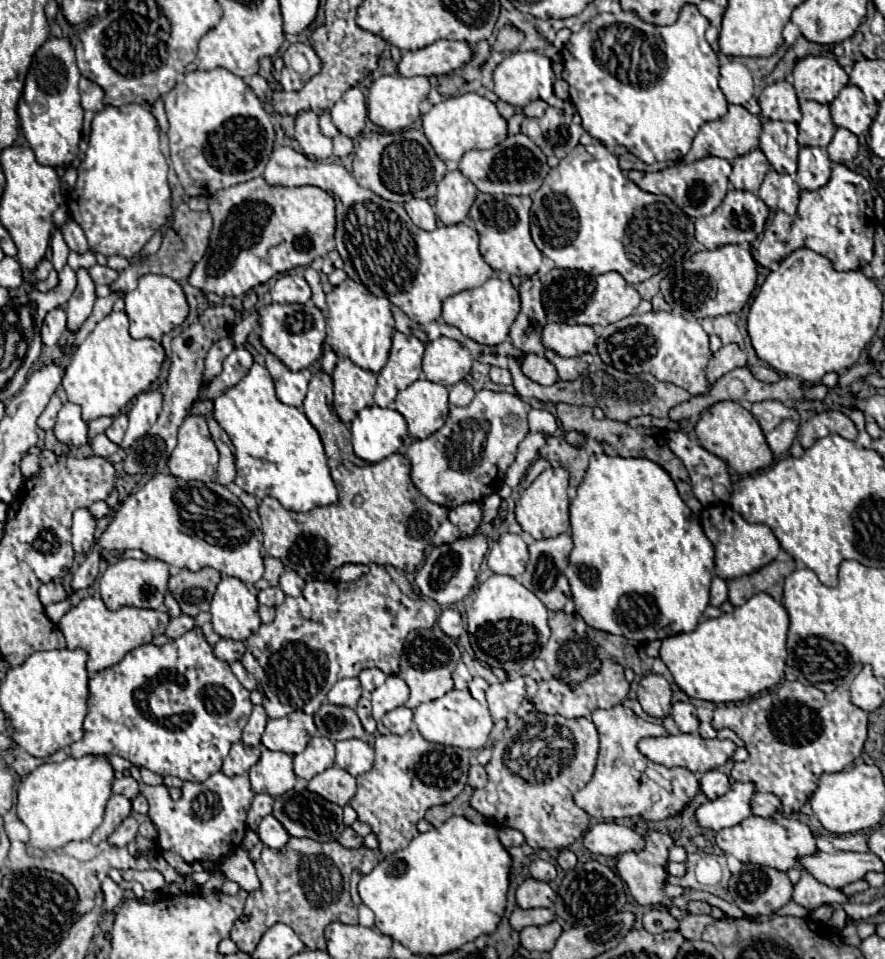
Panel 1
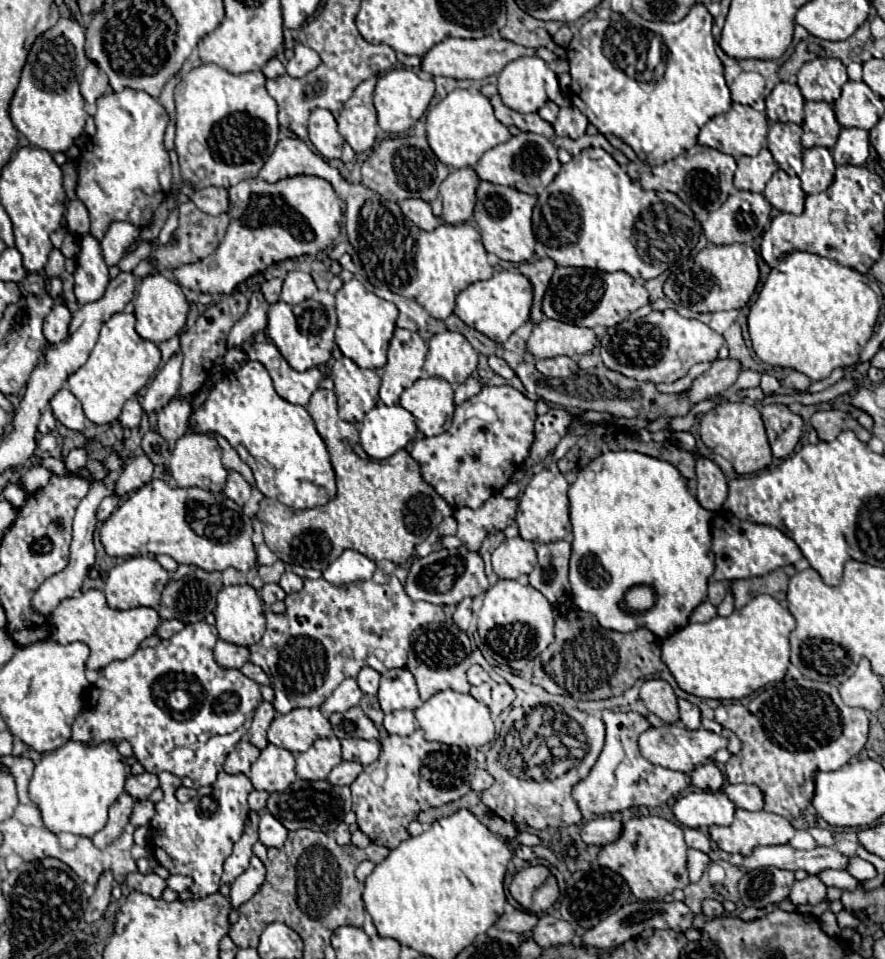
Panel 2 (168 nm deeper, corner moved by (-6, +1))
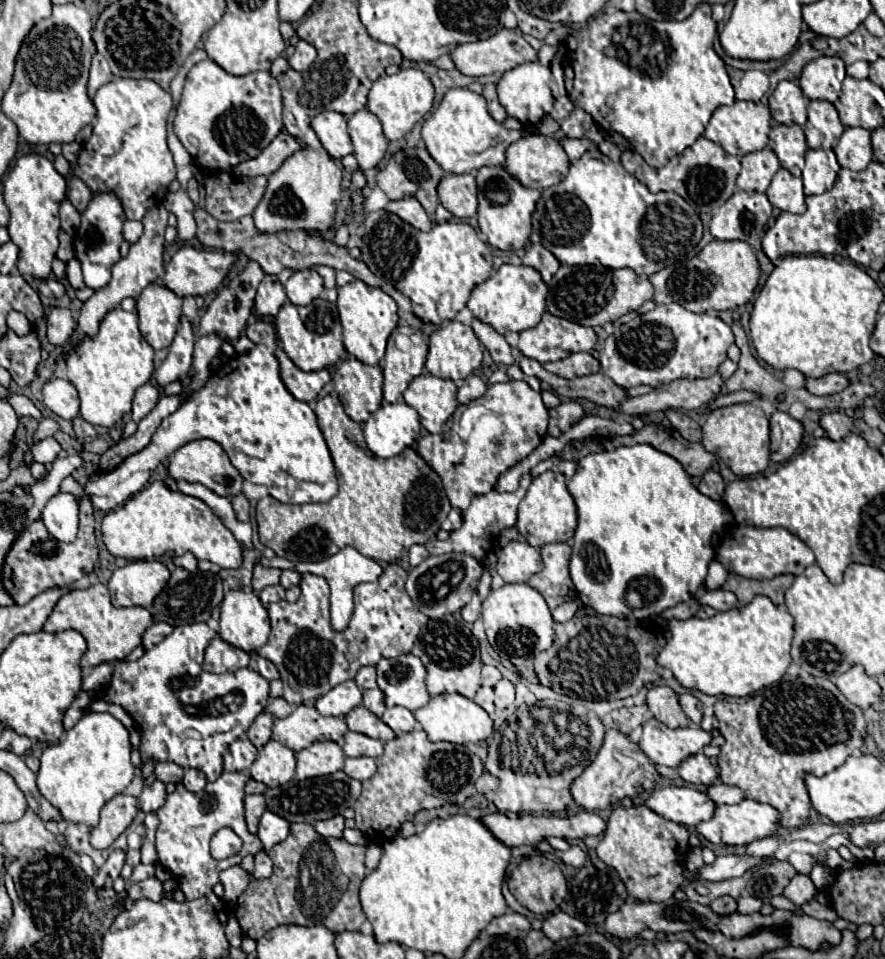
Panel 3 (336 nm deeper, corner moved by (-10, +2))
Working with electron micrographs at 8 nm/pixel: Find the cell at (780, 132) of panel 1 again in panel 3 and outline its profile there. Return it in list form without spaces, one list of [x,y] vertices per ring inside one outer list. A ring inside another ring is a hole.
[[[775,125],[769,133],[769,149],[775,151],[783,169],[793,173],[795,177],[801,177],[805,163],[803,155],[808,146],[805,133],[799,125]]]

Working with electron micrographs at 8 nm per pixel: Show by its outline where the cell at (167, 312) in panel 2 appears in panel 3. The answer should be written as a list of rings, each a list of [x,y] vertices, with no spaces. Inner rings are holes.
[[[157,283],[137,297],[139,331],[155,351],[171,345],[181,319],[181,301],[171,289]]]

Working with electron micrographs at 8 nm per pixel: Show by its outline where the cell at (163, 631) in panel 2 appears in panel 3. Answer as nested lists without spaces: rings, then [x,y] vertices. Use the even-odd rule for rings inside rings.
[[[153,623],[153,625],[145,631],[145,635],[143,635],[143,647],[145,647],[145,649],[151,649],[151,647],[157,645],[159,641],[163,641],[163,637],[167,637],[171,631],[173,631],[173,627],[167,625],[167,623]]]

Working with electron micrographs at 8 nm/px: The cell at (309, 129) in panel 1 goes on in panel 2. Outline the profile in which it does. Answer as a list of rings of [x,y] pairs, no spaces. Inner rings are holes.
[[[317,108],[309,116],[309,140],[317,148],[317,152],[327,158],[341,158],[343,136],[337,130],[337,122],[329,110]]]

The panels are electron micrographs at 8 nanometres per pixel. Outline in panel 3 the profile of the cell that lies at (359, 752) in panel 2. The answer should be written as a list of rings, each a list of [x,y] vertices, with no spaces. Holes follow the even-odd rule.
[[[349,731],[345,735],[345,745],[343,745],[343,751],[347,757],[361,757],[361,755],[367,755],[367,757],[379,757],[383,753],[383,743],[379,739],[373,739],[373,737],[367,737],[363,733],[353,733]]]

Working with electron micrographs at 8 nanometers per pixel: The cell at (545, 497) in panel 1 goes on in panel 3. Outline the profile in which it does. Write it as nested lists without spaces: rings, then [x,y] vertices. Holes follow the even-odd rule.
[[[545,471],[537,475],[525,497],[521,499],[519,505],[519,515],[517,515],[517,531],[519,535],[533,547],[543,547],[547,543],[559,543],[559,541],[571,541],[573,533],[577,527],[577,507],[567,491],[567,481],[561,473],[557,471]]]

